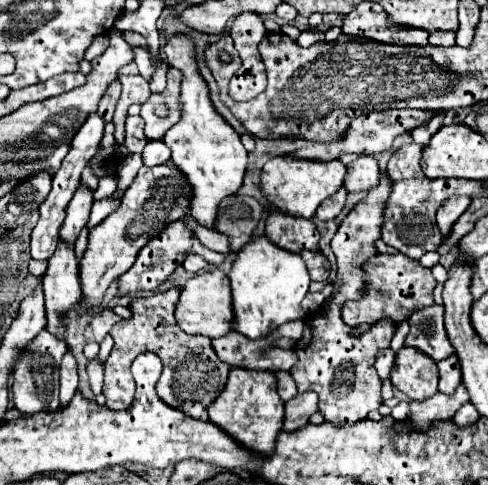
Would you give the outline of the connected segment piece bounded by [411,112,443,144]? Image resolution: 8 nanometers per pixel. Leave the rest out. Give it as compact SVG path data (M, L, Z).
M439 112L441 116L439 116L439 124L437 122L427 122L425 126L421 126L421 128L415 128L413 132L411 132L411 138L413 138L413 142L419 142L419 144L427 144L429 140L431 140L431 136L437 132L437 128L443 124L443 112Z

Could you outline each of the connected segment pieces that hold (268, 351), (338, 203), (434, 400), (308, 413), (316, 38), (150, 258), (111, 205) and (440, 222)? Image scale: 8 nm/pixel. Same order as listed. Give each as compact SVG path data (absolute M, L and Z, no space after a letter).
M295 320L295 322L287 322L279 328L275 328L269 336L263 336L259 340L251 340L247 336L241 336L239 332L231 330L229 334L221 336L221 338L215 338L213 340L213 348L217 352L217 356L227 362L229 366L243 366L243 368L253 368L253 370L273 370L273 372L279 372L279 370L291 370L291 366L297 362L297 354L293 350L281 350L281 348L275 348L275 340L287 336L287 338L301 338L303 334L303 320Z
M339 188L339 192L335 192L335 196L329 196L319 208L317 208L317 214L315 218L319 220L335 220L337 214L341 212L341 208L345 206L345 196L347 196L347 190L345 188Z
M461 382L453 396L441 396L437 392L427 400L413 402L407 418L411 424L415 424L415 428L427 428L431 420L451 420L451 416L467 402L469 402L469 394L465 384Z
M303 392L285 402L285 424L283 430L293 432L303 428L303 424L309 422L309 418L319 410L319 398L315 392Z
M307 29L299 35L296 42L304 48L307 48L316 42L324 41L324 33L317 29Z
M171 224L171 228L163 230L163 236L155 236L155 240L151 240L151 244L147 244L147 248L143 248L143 252L139 252L139 260L135 260L131 270L127 270L123 276L119 276L121 294L135 292L135 290L155 290L155 286L159 282L163 282L177 268L177 264L183 262L183 258L187 254L197 254L213 266L219 266L227 258L225 254L213 252L213 250L205 248L203 244L199 244L199 240L195 240L195 236L191 236L191 232L187 232L187 228L183 228L181 224Z
M111 198L97 200L97 202L93 204L93 210L91 210L91 218L89 218L89 222L87 222L87 228L93 230L105 216L109 216L109 214L117 208L117 204L119 204L119 200L111 200Z
M451 196L439 210L437 210L437 226L441 230L441 236L451 236L453 224L459 220L459 216L469 208L471 198L469 196Z

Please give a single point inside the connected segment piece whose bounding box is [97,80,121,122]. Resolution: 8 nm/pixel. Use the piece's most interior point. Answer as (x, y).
(107, 105)

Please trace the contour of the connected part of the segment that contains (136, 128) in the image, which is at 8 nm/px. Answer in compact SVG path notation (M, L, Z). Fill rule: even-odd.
M140 115L127 116L125 122L125 148L133 152L141 152L147 144L147 138L143 134L143 118Z

